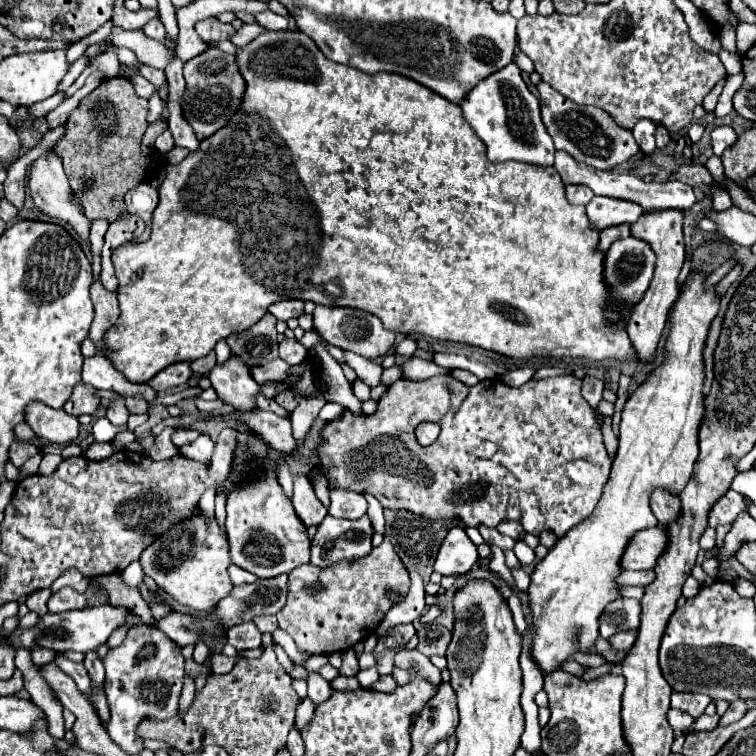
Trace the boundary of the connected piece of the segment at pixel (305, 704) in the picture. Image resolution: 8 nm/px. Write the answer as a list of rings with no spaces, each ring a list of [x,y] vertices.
[[[305,697],[305,699],[299,699],[299,705],[297,705],[297,717],[295,717],[295,729],[303,729],[307,723],[311,723],[315,715],[315,703]]]

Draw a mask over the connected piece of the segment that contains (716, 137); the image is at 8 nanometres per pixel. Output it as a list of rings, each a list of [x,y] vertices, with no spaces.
[[[717,127],[711,131],[711,145],[714,155],[722,156],[727,147],[731,147],[737,139],[737,133],[731,127]]]

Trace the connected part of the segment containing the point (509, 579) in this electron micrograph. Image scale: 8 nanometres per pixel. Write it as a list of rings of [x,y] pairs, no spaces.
[[[489,544],[491,553],[493,553],[493,559],[489,563],[489,569],[493,573],[499,573],[501,579],[505,579],[505,583],[511,587],[511,591],[517,593],[517,587],[515,587],[515,581],[513,581],[513,575],[511,575],[511,569],[505,565],[505,557],[503,557],[503,549],[497,547],[497,545]]]

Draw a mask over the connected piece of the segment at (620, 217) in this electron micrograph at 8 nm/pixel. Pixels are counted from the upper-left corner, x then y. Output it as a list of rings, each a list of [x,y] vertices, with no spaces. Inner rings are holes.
[[[593,197],[587,205],[587,217],[591,227],[603,231],[607,227],[615,227],[621,223],[635,223],[641,217],[641,207],[637,203],[629,203],[613,197]]]

